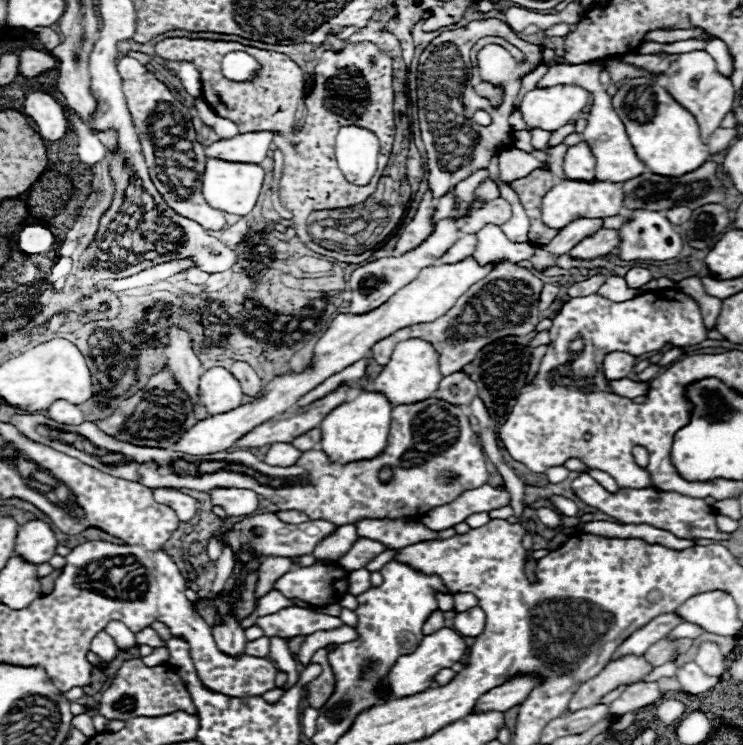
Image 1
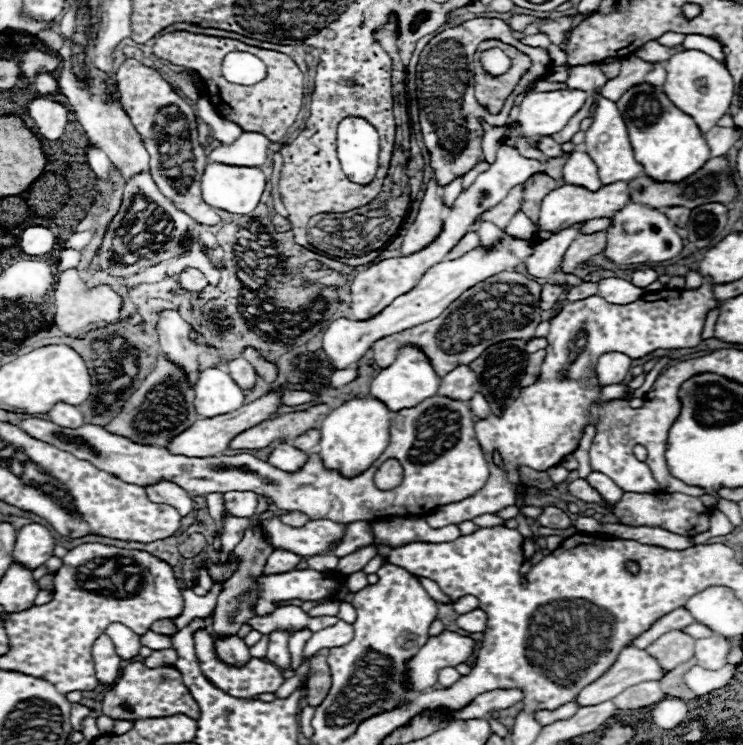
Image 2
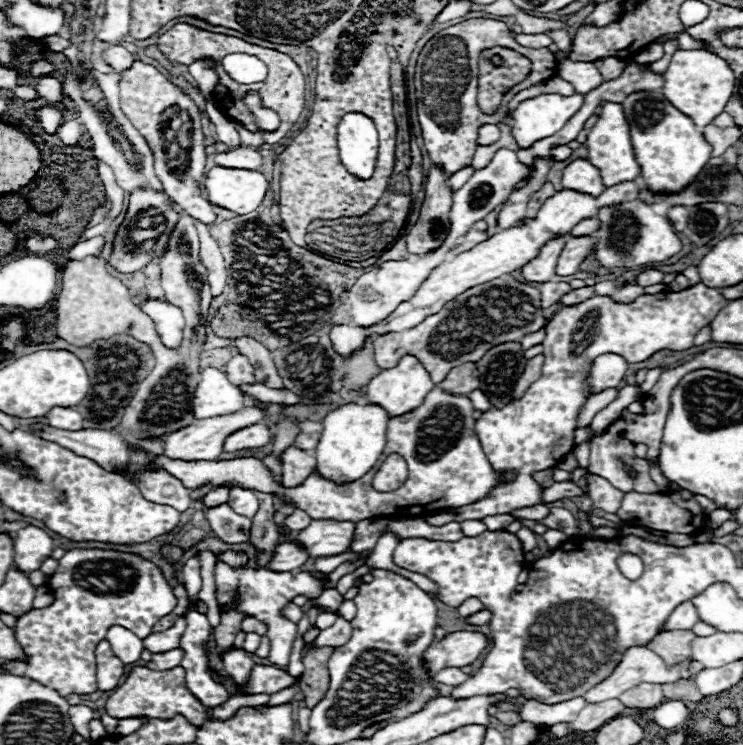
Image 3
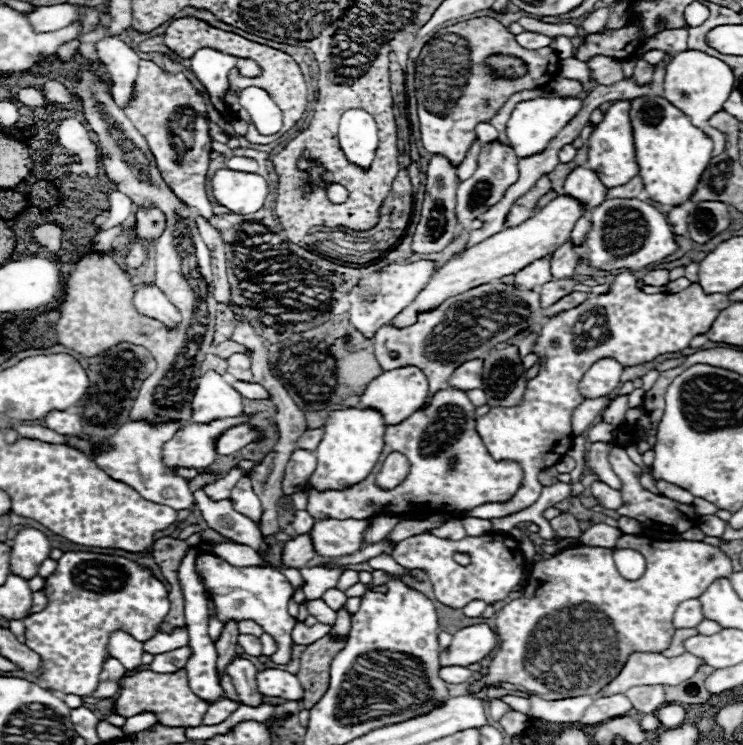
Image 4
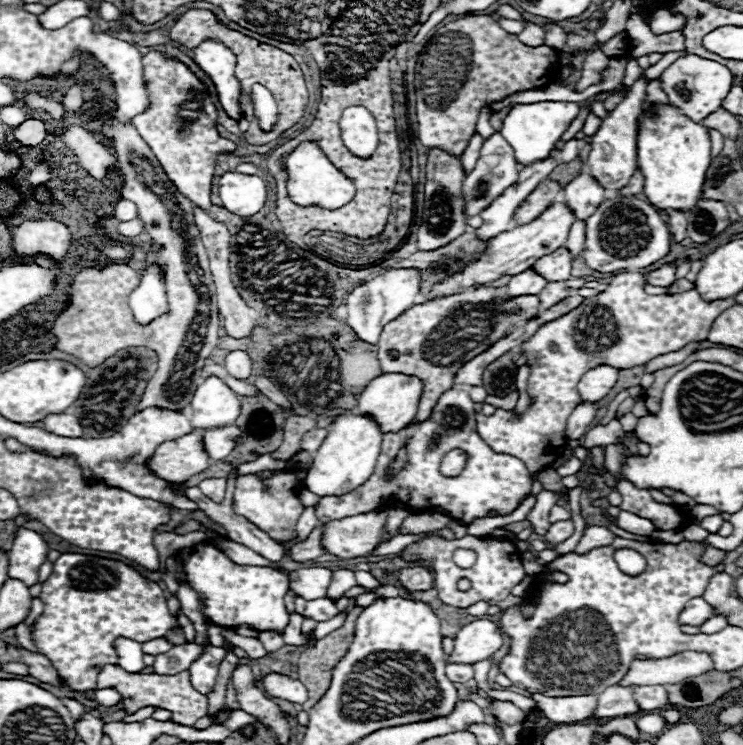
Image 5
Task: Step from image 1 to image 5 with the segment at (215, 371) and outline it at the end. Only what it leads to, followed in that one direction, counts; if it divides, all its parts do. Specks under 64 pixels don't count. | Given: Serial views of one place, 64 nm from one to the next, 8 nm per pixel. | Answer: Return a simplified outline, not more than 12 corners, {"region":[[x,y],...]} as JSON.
{"region":[[208,376],[190,402],[194,428],[232,424],[240,398]]}

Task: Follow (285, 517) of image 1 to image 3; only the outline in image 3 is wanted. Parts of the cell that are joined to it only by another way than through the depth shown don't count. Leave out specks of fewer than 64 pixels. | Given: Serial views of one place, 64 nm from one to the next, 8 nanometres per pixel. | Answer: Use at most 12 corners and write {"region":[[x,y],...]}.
{"region":[[302,510],[284,518],[290,530],[304,530],[312,518]]}

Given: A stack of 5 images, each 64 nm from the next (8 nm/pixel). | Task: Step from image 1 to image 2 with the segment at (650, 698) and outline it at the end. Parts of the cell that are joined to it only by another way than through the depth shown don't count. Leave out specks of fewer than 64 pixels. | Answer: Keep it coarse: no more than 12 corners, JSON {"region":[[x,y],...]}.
{"region":[[658,682],[626,688],[612,702],[618,710],[652,706],[664,698]]}

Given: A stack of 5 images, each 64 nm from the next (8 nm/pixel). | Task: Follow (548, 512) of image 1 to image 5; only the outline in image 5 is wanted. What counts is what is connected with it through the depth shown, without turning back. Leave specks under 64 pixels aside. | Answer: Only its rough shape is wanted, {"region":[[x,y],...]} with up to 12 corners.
{"region":[[572,520],[554,522],[544,542],[556,546],[574,534]]}

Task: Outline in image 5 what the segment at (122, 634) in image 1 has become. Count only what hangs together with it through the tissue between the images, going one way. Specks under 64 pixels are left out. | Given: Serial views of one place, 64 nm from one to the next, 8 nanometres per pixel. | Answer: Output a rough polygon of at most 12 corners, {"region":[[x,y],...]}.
{"region":[[116,638],[118,664],[126,672],[144,668],[140,642]]}

